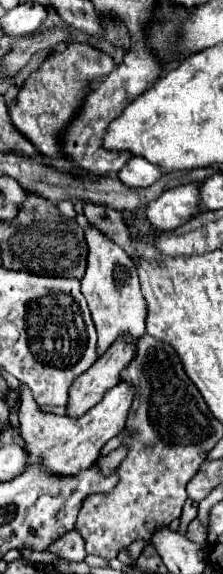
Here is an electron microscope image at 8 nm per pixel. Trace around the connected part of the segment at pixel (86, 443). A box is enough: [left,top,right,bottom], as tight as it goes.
[20,384,134,476]

